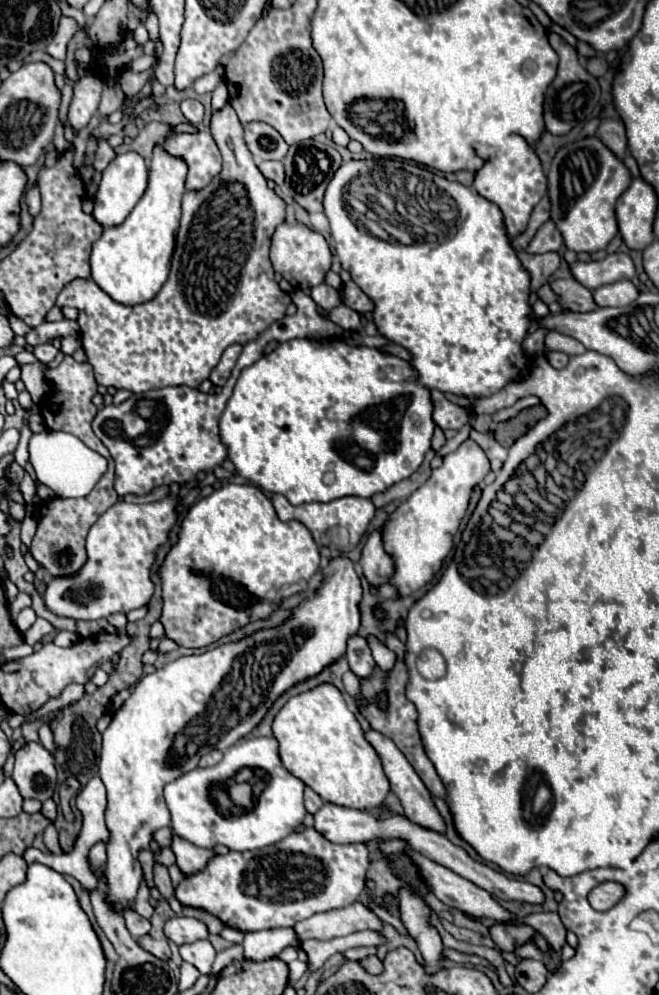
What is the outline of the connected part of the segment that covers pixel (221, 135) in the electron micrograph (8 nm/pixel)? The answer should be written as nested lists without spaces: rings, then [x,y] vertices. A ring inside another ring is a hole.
[[[230,104],[224,106],[224,110],[212,114],[212,122],[210,122],[210,132],[220,148],[222,154],[222,172],[218,176],[212,178],[212,182],[202,188],[202,190],[188,190],[184,194],[182,200],[182,222],[180,222],[180,230],[176,236],[176,250],[172,256],[172,264],[170,264],[170,274],[168,280],[164,282],[164,286],[160,288],[160,292],[142,304],[134,304],[134,306],[124,306],[116,300],[112,300],[92,278],[76,278],[72,282],[68,282],[62,292],[58,294],[58,306],[72,306],[78,310],[78,326],[80,328],[80,337],[83,349],[87,355],[88,362],[94,368],[96,374],[96,382],[102,386],[114,386],[114,388],[126,388],[134,394],[142,394],[146,390],[154,390],[154,388],[164,388],[164,386],[178,386],[178,384],[186,384],[190,388],[198,388],[212,372],[212,368],[218,364],[222,352],[230,346],[230,344],[246,344],[250,340],[256,340],[270,324],[274,324],[276,320],[282,320],[286,316],[286,308],[290,304],[290,296],[286,292],[280,290],[280,286],[274,282],[274,268],[270,266],[270,278],[268,278],[268,252],[270,252],[270,234],[274,232],[274,226],[278,226],[278,222],[284,222],[284,210],[286,204],[274,194],[274,190],[270,190],[266,186],[266,178],[262,176],[262,172],[258,170],[258,166],[252,160],[252,154],[246,150],[244,138],[242,138],[242,124],[238,122],[238,116],[234,114],[234,108]]]

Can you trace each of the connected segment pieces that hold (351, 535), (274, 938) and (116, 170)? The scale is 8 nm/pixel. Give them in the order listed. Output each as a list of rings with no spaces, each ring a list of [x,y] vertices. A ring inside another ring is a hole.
[[[274,494],[272,504],[274,504],[276,514],[278,514],[280,520],[284,520],[284,522],[288,522],[288,520],[302,522],[312,532],[318,546],[326,546],[326,548],[330,548],[334,552],[340,552],[340,554],[346,554],[352,548],[356,548],[356,544],[360,542],[362,534],[366,532],[370,520],[374,518],[374,512],[376,512],[374,504],[368,498],[356,498],[356,496],[346,496],[346,498],[340,498],[340,500],[326,502],[326,504],[310,502],[310,504],[292,506],[282,494]],[[334,528],[336,528],[336,532],[330,532]]]
[[[292,928],[246,932],[244,940],[242,940],[244,958],[254,960],[254,962],[276,958],[286,946],[298,948],[298,940],[296,940],[296,934]]]
[[[124,152],[118,154],[102,172],[102,182],[96,194],[96,204],[94,204],[94,218],[102,226],[116,226],[118,222],[124,222],[126,214],[136,206],[138,198],[142,198],[146,190],[146,160],[138,152]]]

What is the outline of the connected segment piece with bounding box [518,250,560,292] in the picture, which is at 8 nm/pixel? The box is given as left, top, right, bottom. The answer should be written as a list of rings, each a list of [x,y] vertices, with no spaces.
[[[520,250],[518,258],[520,258],[522,266],[532,276],[532,292],[536,292],[544,282],[548,282],[548,278],[552,276],[552,272],[558,270],[558,266],[560,266],[560,254],[558,252],[528,254],[526,250]]]

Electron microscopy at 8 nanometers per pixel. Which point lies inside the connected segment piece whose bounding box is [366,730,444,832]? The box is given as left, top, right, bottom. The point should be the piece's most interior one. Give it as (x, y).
(404, 782)

